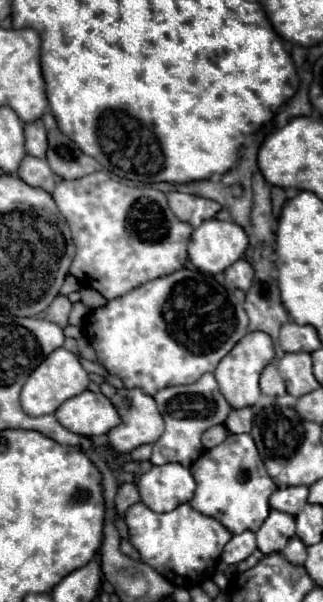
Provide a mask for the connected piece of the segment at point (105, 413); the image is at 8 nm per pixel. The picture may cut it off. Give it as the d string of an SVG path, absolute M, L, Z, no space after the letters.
M90 390L66 400L54 416L70 432L88 438L108 434L122 422L112 402L104 394L94 394Z

